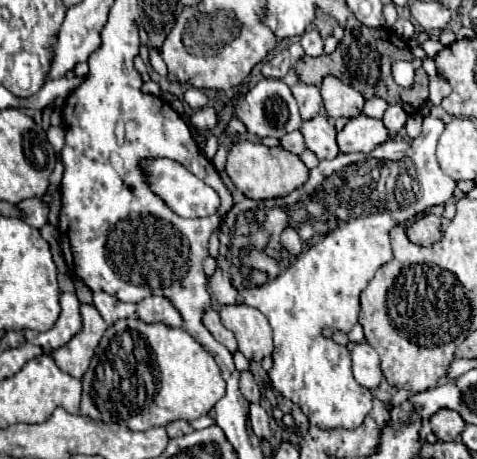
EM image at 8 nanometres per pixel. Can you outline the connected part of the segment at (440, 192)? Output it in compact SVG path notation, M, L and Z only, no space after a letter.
M432 115L424 117L422 133L406 151L406 157L416 165L416 181L420 183L420 191L424 193L424 209L432 205L446 203L456 187L456 181L446 177L436 161L436 141L444 129L444 123Z

